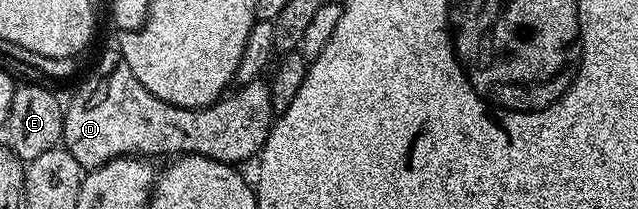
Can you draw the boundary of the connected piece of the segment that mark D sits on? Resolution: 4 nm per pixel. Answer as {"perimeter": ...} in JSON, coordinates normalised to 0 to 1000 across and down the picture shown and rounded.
{"perimeter":[[[177,230],[147,306],[146,340],[129,383],[127,416],[114,450],[114,474],[105,488],[99,593],[99,699],[111,727],[111,746],[118,746],[118,766],[135,818],[147,813],[149,799],[182,756],[240,746],[234,737],[265,737],[263,746],[310,737],[331,766],[378,785],[371,775],[384,775],[389,756],[401,761],[408,742],[422,646],[422,608],[431,579],[422,407],[420,388],[404,383],[354,445],[332,507],[287,517],[262,478],[249,478],[249,459],[230,440],[230,421],[218,402],[212,344],[205,344],[205,306],[199,306],[188,234]]]}

